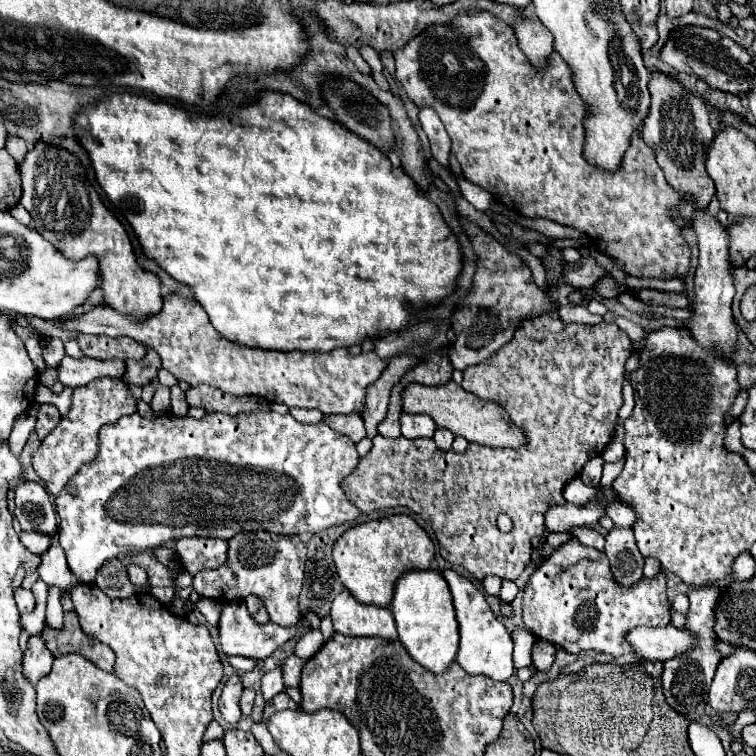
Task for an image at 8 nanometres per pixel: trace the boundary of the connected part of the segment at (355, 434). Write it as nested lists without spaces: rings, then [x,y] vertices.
[[[330,414],[324,416],[324,420],[328,426],[332,426],[332,430],[348,436],[352,442],[360,442],[360,438],[366,436],[364,430],[364,422],[362,416],[344,416],[344,414]]]

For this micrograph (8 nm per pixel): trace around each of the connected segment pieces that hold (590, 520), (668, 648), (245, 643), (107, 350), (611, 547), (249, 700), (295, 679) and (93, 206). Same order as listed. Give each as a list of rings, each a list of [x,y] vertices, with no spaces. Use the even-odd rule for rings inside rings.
[[[598,486],[600,496],[596,500],[590,500],[584,506],[574,504],[562,504],[552,506],[546,512],[546,526],[550,532],[568,532],[574,526],[594,526],[604,516],[604,504],[602,500],[616,502],[616,492],[612,492],[612,486]]]
[[[674,626],[664,628],[632,628],[628,632],[628,644],[632,652],[642,660],[670,660],[684,654],[692,646],[692,634]]]
[[[236,600],[236,602],[226,602],[222,606],[222,616],[220,616],[220,638],[228,638],[224,652],[232,654],[232,656],[244,656],[244,658],[252,658],[252,660],[264,660],[268,658],[276,648],[280,648],[286,640],[290,640],[292,636],[296,636],[300,632],[298,626],[294,628],[282,628],[276,626],[272,622],[266,624],[258,624],[252,620],[252,616],[248,616],[248,610],[244,608],[244,602]],[[252,652],[260,652],[260,654],[252,654]]]
[[[78,334],[78,344],[84,356],[110,360],[110,358],[122,358],[122,360],[142,360],[146,354],[146,346],[128,338],[110,338],[110,336],[92,336],[92,334]]]
[[[630,528],[610,530],[606,536],[604,554],[610,560],[612,576],[620,588],[632,588],[632,584],[642,578],[644,556],[640,556]]]
[[[244,688],[242,700],[240,700],[240,708],[242,708],[244,716],[252,714],[252,704],[254,704],[254,690],[252,688]]]
[[[290,656],[284,664],[282,664],[282,680],[284,680],[285,687],[299,687],[300,684],[300,672],[302,672],[302,666],[304,666],[306,660],[298,658],[298,656]]]
[[[38,144],[32,148],[32,152],[26,154],[26,160],[20,164],[20,172],[20,204],[34,218],[36,230],[68,260],[82,260],[86,256],[94,256],[98,260],[104,304],[136,322],[158,314],[162,308],[160,280],[138,266],[124,226],[102,204],[100,196],[86,180],[86,170],[76,160],[76,156],[64,152],[62,148]]]

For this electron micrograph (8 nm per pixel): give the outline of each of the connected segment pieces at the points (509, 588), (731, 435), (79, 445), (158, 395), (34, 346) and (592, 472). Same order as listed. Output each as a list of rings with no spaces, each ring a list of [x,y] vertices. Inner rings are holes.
[[[502,580],[502,586],[500,586],[502,590],[500,590],[500,600],[504,600],[504,602],[512,602],[514,598],[516,598],[516,594],[518,594],[518,586],[512,582],[512,580]]]
[[[734,420],[730,426],[728,426],[728,430],[726,430],[726,438],[724,438],[724,442],[726,442],[726,446],[730,448],[730,452],[738,452],[738,454],[744,454],[746,456],[746,448],[742,446],[742,442],[740,442],[740,430],[738,430],[738,420]]]
[[[98,378],[86,386],[74,388],[72,394],[72,406],[68,414],[60,420],[60,424],[42,440],[40,448],[32,456],[32,466],[40,480],[46,484],[46,488],[56,496],[64,486],[70,482],[70,478],[78,472],[82,464],[88,464],[96,458],[96,446],[98,446],[98,430],[104,424],[112,424],[122,416],[136,412],[136,398],[132,396],[128,384],[124,384],[120,378]]]
[[[158,384],[150,405],[151,409],[156,413],[169,414],[170,388]]]
[[[32,337],[25,341],[24,344],[36,370],[38,372],[44,370],[46,368],[46,364],[42,356],[42,349],[39,339],[36,337]]]
[[[600,456],[590,458],[590,460],[586,462],[582,474],[580,474],[582,482],[588,484],[588,486],[598,486],[598,484],[600,484],[600,476],[602,476],[602,464],[604,464],[604,460],[602,460]]]

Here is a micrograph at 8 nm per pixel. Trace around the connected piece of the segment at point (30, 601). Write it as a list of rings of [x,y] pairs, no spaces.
[[[18,588],[18,590],[16,590],[16,604],[18,604],[18,610],[20,610],[20,612],[32,612],[34,606],[36,606],[36,600],[34,600],[32,590]]]

